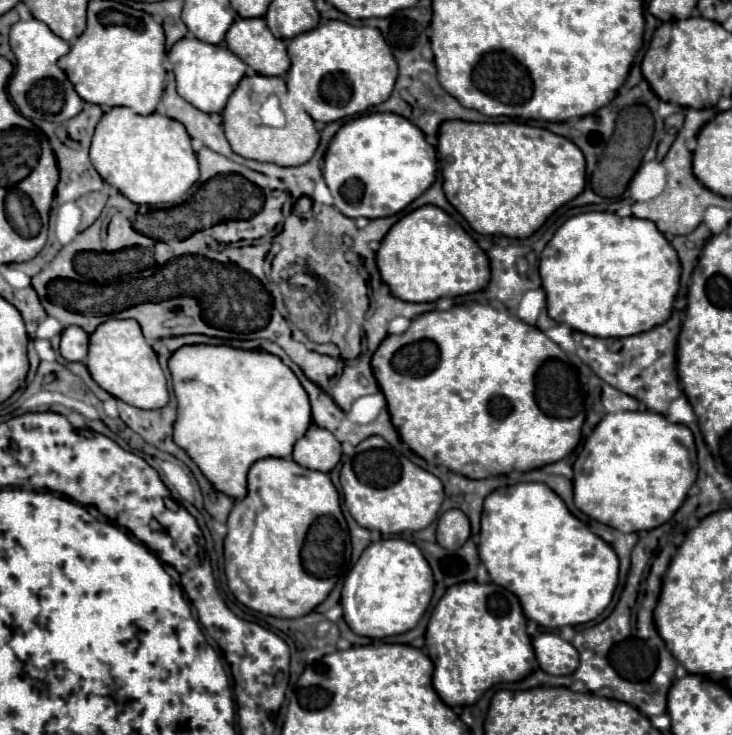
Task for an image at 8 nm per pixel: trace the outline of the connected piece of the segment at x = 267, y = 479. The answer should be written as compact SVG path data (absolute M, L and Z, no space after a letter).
M259 459L251 465L247 481L247 497L235 501L227 519L227 585L237 597L237 601L241 601L249 609L283 619L303 617L325 601L325 597L329 595L343 571L345 545L349 543L349 533L345 517L341 515L339 493L333 487L327 473L305 469L293 459Z

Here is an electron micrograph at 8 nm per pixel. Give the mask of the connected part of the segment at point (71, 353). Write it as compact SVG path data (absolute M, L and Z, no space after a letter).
M67 327L61 335L59 351L67 361L83 361L87 357L89 335L81 331L81 327Z

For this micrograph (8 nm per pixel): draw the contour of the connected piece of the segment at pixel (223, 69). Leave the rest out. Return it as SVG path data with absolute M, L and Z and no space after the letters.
M183 37L177 41L169 51L169 61L173 63L173 73L177 79L177 93L189 101L193 107L205 111L205 113L221 113L227 97L233 93L241 77L245 75L247 65L233 55L223 45L211 45L201 43L195 37Z

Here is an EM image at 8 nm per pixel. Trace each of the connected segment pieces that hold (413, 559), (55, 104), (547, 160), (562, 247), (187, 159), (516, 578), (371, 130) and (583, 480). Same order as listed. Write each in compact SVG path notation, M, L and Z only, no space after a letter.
M383 539L371 543L345 577L341 589L343 619L353 633L383 639L413 629L429 607L433 595L433 573L417 545L405 539Z
M37 19L15 23L11 27L9 41L17 57L17 69L9 81L7 91L13 103L19 107L21 115L27 119L45 119L55 123L63 123L75 117L83 107L83 99L75 93L67 75L57 67L59 57L69 53L69 43L57 37L45 23Z
M445 121L437 135L437 151L443 171L443 191L449 203L481 235L505 235L527 239L563 203L575 199L585 187L585 157L569 139L525 123L465 123Z
M581 213L567 219L541 253L539 273L547 293L549 317L575 331L595 337L629 337L653 329L669 319L679 291L681 265L675 249L653 221L617 217L615 213Z
M113 107L101 117L91 143L91 163L103 181L143 205L175 205L199 179L199 163L185 127L159 113L137 115L129 107Z
M517 483L485 499L479 559L493 583L519 597L525 617L549 629L593 621L611 603L617 587L615 551L573 517L563 499L543 483Z
M364 113L348 119L329 143L323 167L335 207L353 219L377 219L403 211L433 185L435 173L435 147L425 141L419 127L395 113Z
M619 411L605 415L587 439L583 453L575 461L573 493L579 511L623 533L649 531L667 523L681 507L689 487L697 477L697 449L693 433L685 425L669 423L655 411Z

